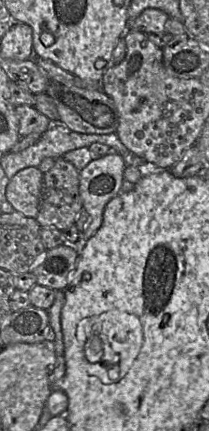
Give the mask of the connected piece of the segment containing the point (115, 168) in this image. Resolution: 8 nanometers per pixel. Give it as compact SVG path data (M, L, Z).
M116 152L91 161L79 172L79 193L87 212L85 229L73 247L80 255L87 241L98 231L103 222L106 205L121 193L126 168L123 157Z

